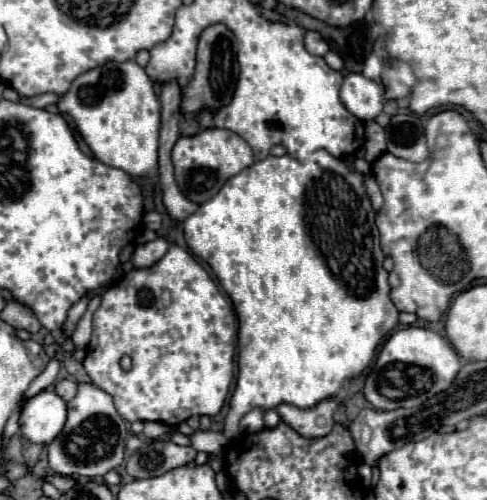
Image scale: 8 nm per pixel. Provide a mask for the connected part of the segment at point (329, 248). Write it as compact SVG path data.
M325 149L313 151L307 161L293 159L289 155L283 157L267 157L261 161L255 161L251 167L243 169L239 175L231 177L221 191L203 203L193 215L189 215L183 223L183 233L189 249L209 263L215 277L219 279L221 287L227 291L227 295L233 301L237 319L239 319L239 375L237 375L237 387L231 397L231 409L225 418L223 435L227 439L235 439L239 435L239 419L251 411L253 407L273 409L279 403L291 403L295 407L313 407L321 399L333 397L343 389L343 383L361 373L373 359L375 349L385 339L385 335L397 325L399 311L389 299L389 283L387 283L387 271L383 269L383 251L379 245L379 231L375 227L375 213L371 209L369 195L363 185L363 175L359 171L349 169L341 159L329 155Z

